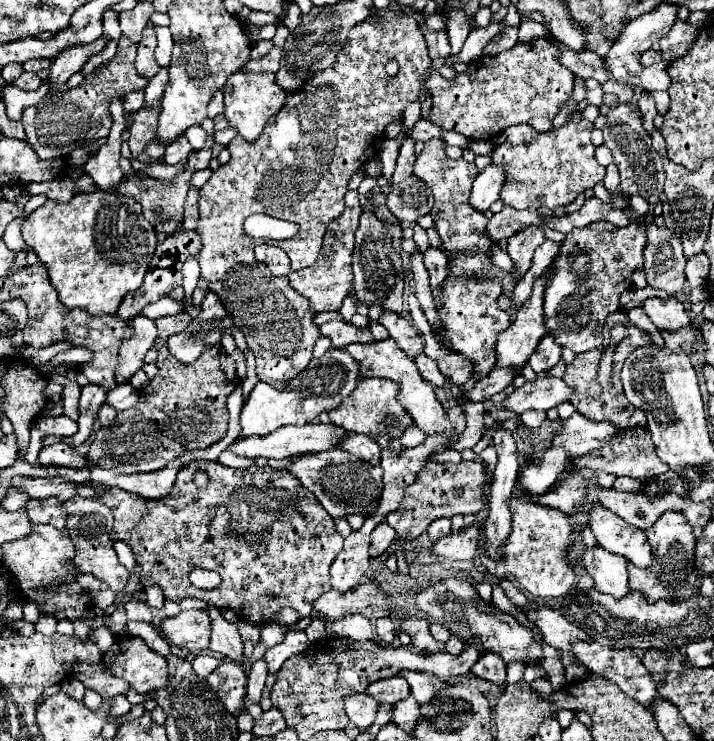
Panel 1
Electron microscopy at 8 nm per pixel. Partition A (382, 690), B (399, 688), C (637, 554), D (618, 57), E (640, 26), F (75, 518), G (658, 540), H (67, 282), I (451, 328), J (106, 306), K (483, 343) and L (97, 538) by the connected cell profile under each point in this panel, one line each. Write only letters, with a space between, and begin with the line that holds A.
A B
C
D E
F L
G
H J
I K

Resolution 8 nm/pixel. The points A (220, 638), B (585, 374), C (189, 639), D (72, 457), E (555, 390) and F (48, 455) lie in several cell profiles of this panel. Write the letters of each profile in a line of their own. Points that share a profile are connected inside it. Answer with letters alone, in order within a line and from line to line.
A
B
C
D F
E

